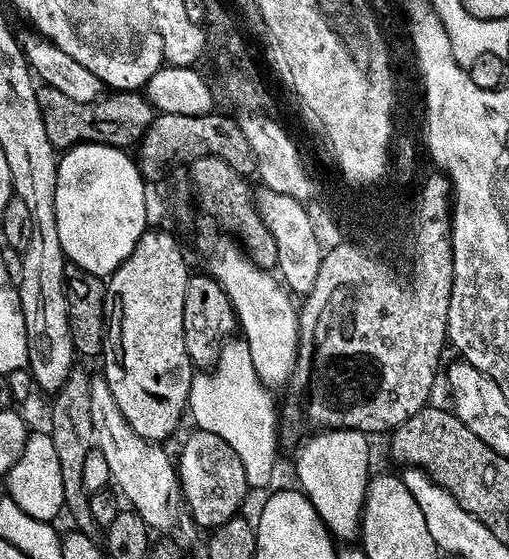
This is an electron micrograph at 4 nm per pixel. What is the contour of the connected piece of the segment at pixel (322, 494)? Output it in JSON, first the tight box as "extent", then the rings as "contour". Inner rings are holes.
{"extent":[295,428,371,539],"contour":[[[327,428],[315,432],[295,458],[298,489],[306,494],[321,521],[336,539],[354,539],[359,532],[369,481],[367,469],[371,466],[371,446],[367,442],[370,442],[368,435],[362,434],[360,430]]]}

